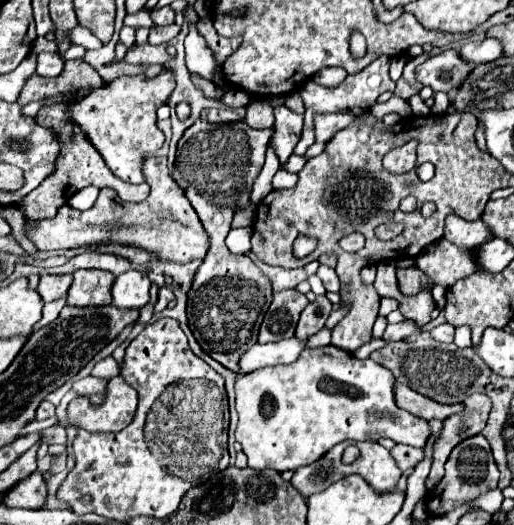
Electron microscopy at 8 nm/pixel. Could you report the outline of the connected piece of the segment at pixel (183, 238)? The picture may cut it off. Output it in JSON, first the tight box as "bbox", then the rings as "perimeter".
{"bbox":[29,156,209,262],"perimeter":[[[153,156],[143,162],[143,176],[145,182],[151,186],[149,196],[143,202],[127,204],[115,196],[115,190],[101,188],[97,202],[93,208],[81,212],[65,204],[59,208],[57,216],[51,220],[29,220],[29,238],[39,250],[61,250],[61,248],[75,248],[75,246],[89,246],[89,244],[105,244],[105,242],[121,242],[145,248],[159,256],[159,260],[171,262],[191,262],[203,260],[209,248],[207,234],[201,228],[201,222],[185,198],[183,190],[177,182],[169,176],[167,170],[167,156]]]}

